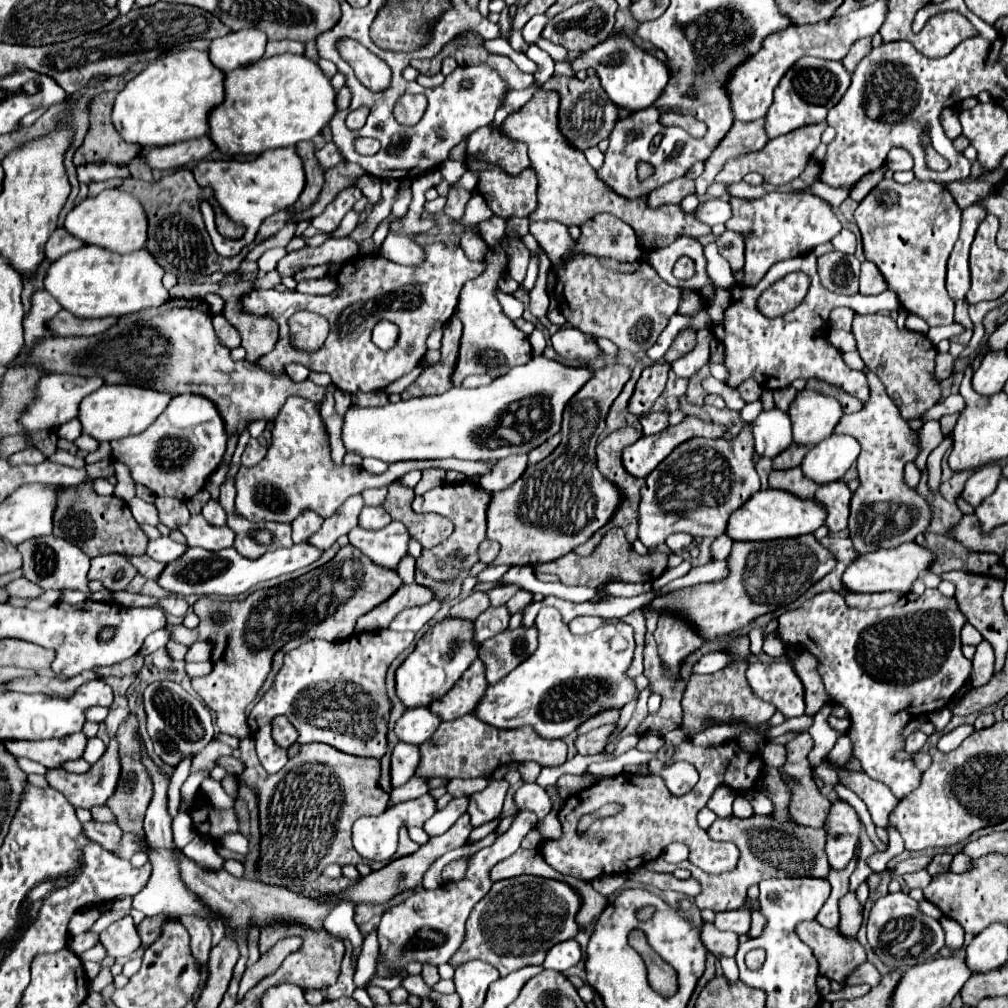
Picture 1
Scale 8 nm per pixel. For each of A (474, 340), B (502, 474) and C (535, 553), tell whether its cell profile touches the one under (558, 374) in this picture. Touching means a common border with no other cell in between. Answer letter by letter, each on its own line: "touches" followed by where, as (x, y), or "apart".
A: touches (513, 368)
B: touches (510, 455)
C: touches (569, 400)

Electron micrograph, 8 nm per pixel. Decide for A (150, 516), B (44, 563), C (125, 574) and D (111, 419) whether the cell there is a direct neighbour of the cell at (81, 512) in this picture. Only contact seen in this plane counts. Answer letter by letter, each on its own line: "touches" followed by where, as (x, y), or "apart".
A: touches (132, 514)
B: touches (73, 543)
C: touches (108, 553)
D: apart

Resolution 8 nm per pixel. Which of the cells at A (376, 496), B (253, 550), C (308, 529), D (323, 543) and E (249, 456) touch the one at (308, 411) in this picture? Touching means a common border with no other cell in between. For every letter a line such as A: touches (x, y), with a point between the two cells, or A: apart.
A: touches (374, 487)
B: touches (247, 518)
C: touches (310, 510)
D: touches (342, 504)
E: touches (257, 462)

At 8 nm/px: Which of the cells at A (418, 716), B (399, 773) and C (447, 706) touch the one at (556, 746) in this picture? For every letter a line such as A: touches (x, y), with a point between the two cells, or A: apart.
A: touches (433, 734)
B: touches (420, 759)
C: touches (457, 718)

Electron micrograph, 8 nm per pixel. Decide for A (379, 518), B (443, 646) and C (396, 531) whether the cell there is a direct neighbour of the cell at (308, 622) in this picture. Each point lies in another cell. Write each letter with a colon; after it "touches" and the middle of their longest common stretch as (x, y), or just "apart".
A: apart
B: apart
C: touches (370, 558)

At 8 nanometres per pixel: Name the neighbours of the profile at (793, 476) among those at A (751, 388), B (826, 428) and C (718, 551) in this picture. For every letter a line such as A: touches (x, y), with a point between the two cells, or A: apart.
A: apart
B: apart
C: apart

